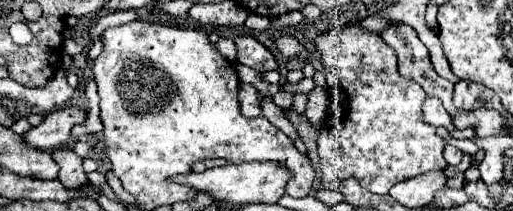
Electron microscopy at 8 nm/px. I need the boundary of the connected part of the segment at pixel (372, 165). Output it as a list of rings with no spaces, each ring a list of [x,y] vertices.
[[[360,17],[334,31],[326,31],[314,39],[316,51],[322,55],[328,83],[340,89],[330,89],[336,97],[346,95],[343,108],[340,137],[328,137],[320,133],[318,155],[322,169],[322,185],[338,189],[344,177],[356,177],[370,193],[386,195],[392,185],[422,175],[426,171],[446,169],[442,149],[446,139],[436,135],[436,129],[422,119],[422,101],[426,99],[424,89],[406,81],[398,73],[396,53],[388,43],[374,31],[360,27]]]

